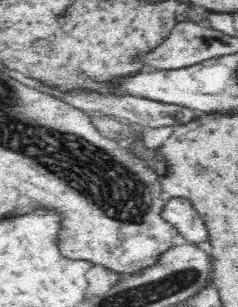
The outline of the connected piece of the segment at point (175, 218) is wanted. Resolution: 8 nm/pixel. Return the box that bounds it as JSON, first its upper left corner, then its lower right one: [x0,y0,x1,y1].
[162,198,208,244]

